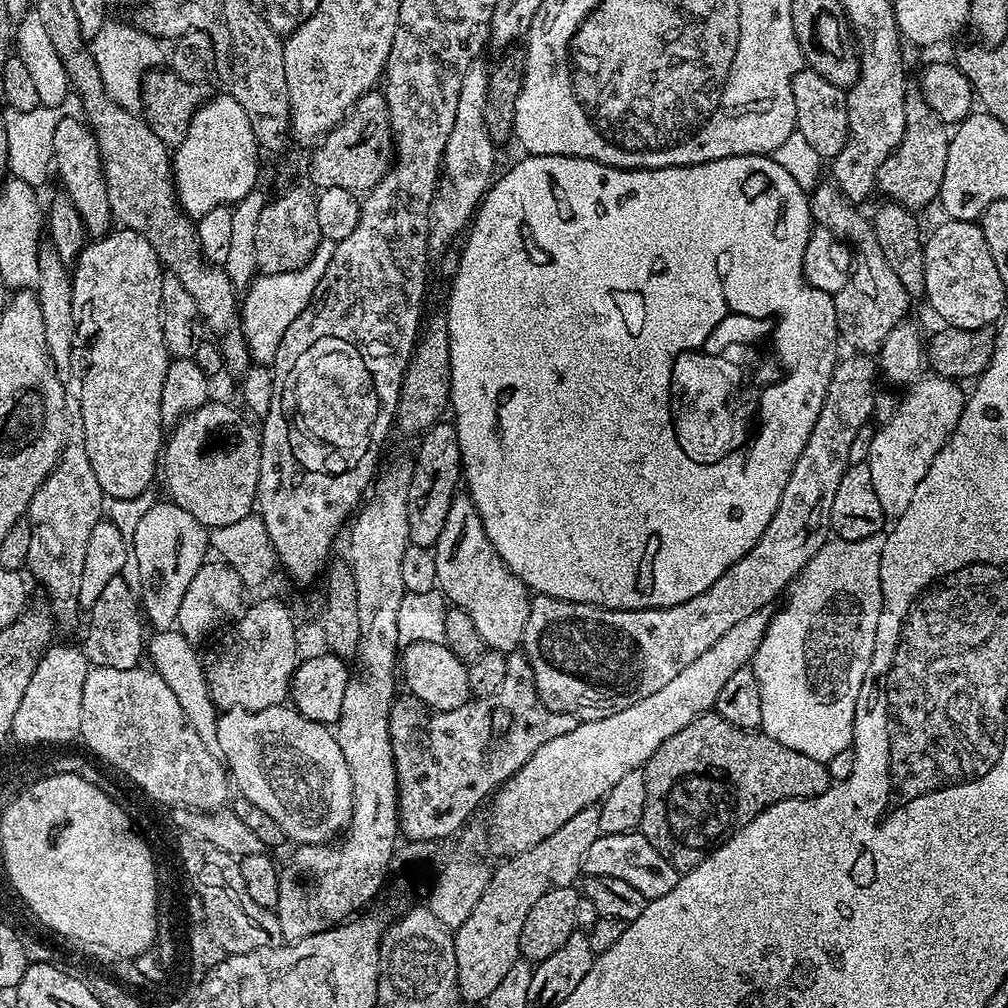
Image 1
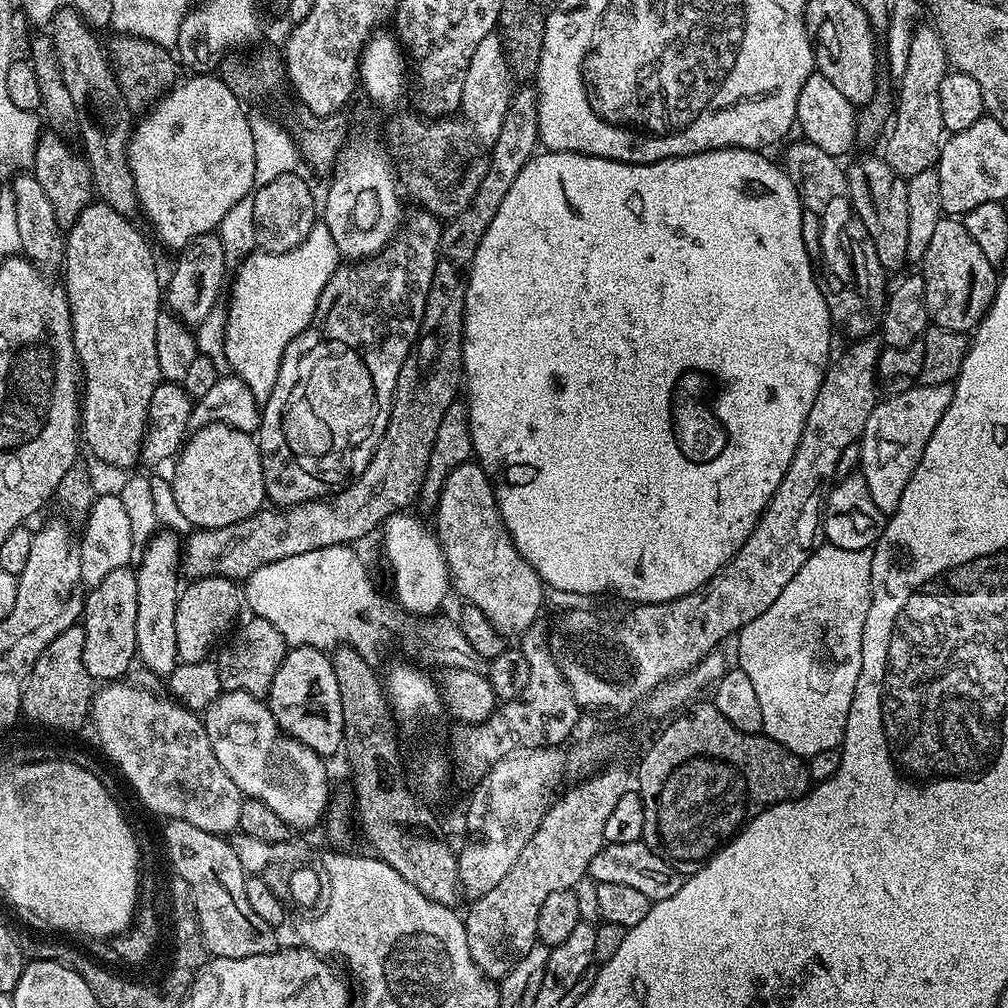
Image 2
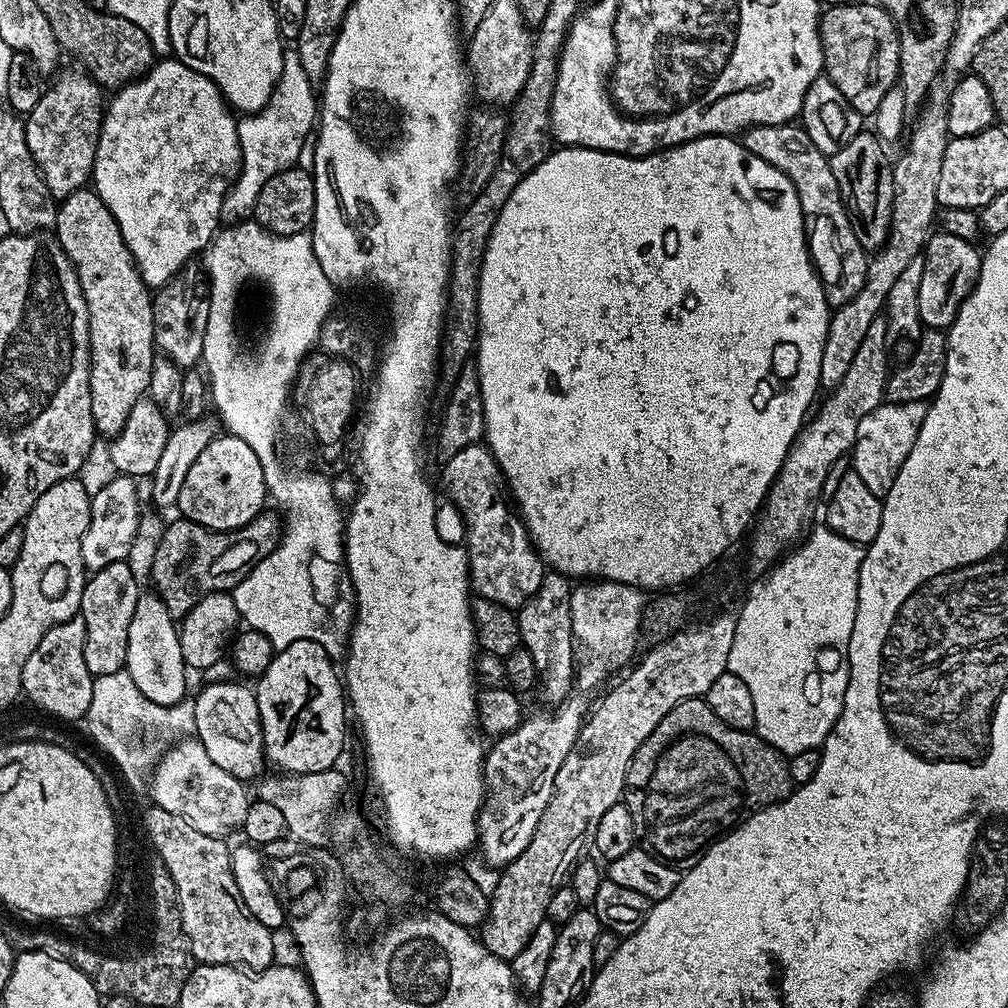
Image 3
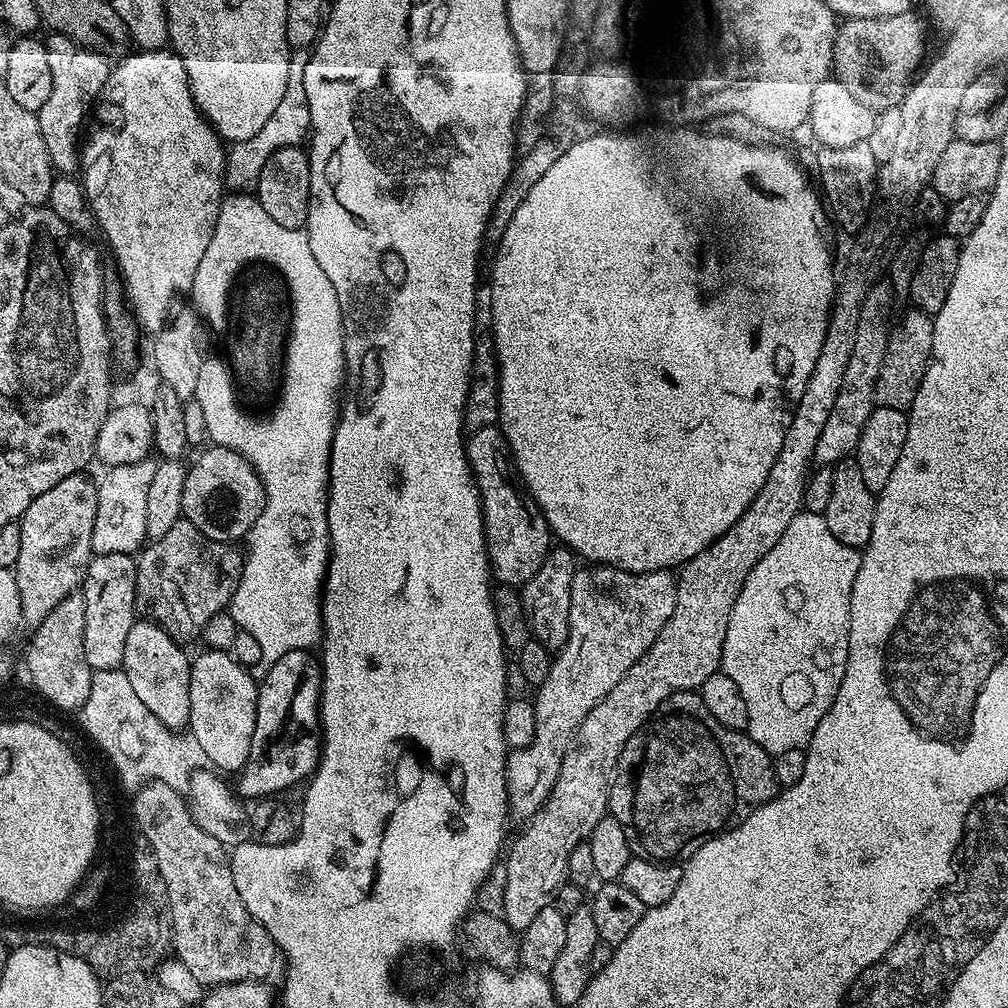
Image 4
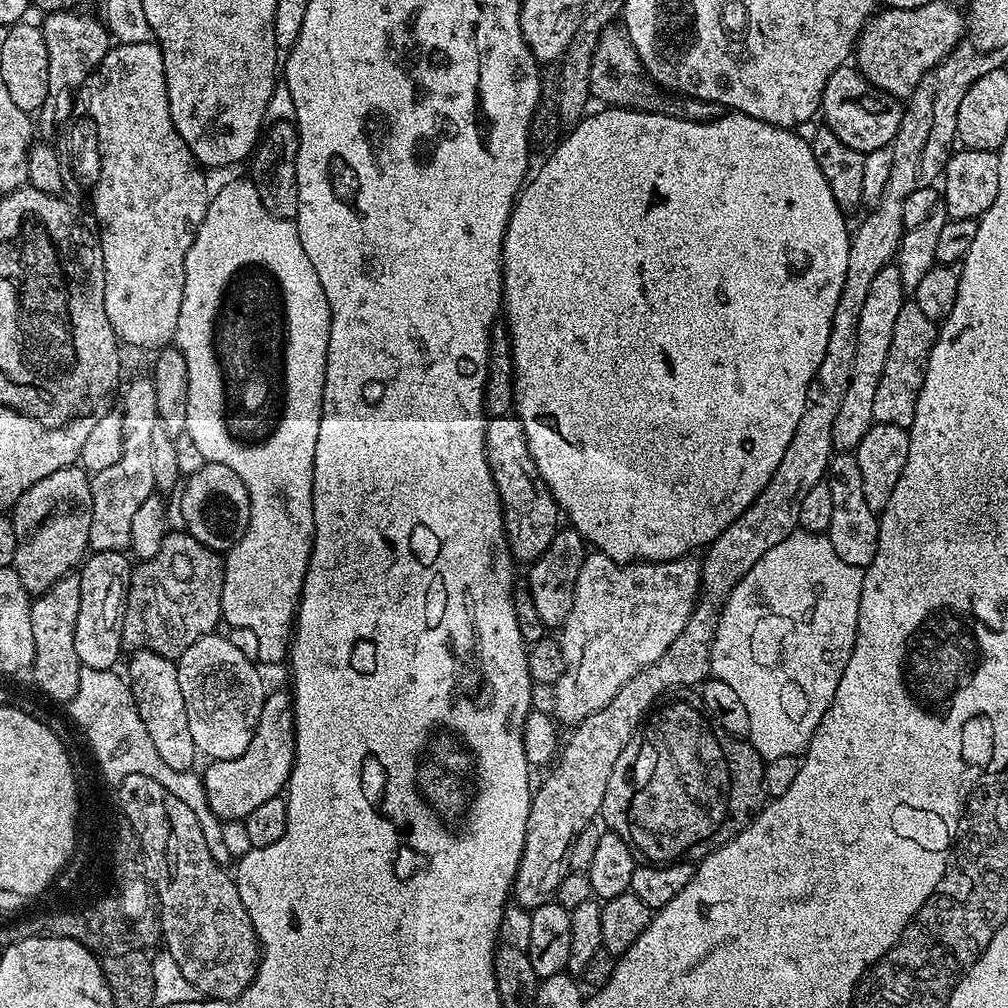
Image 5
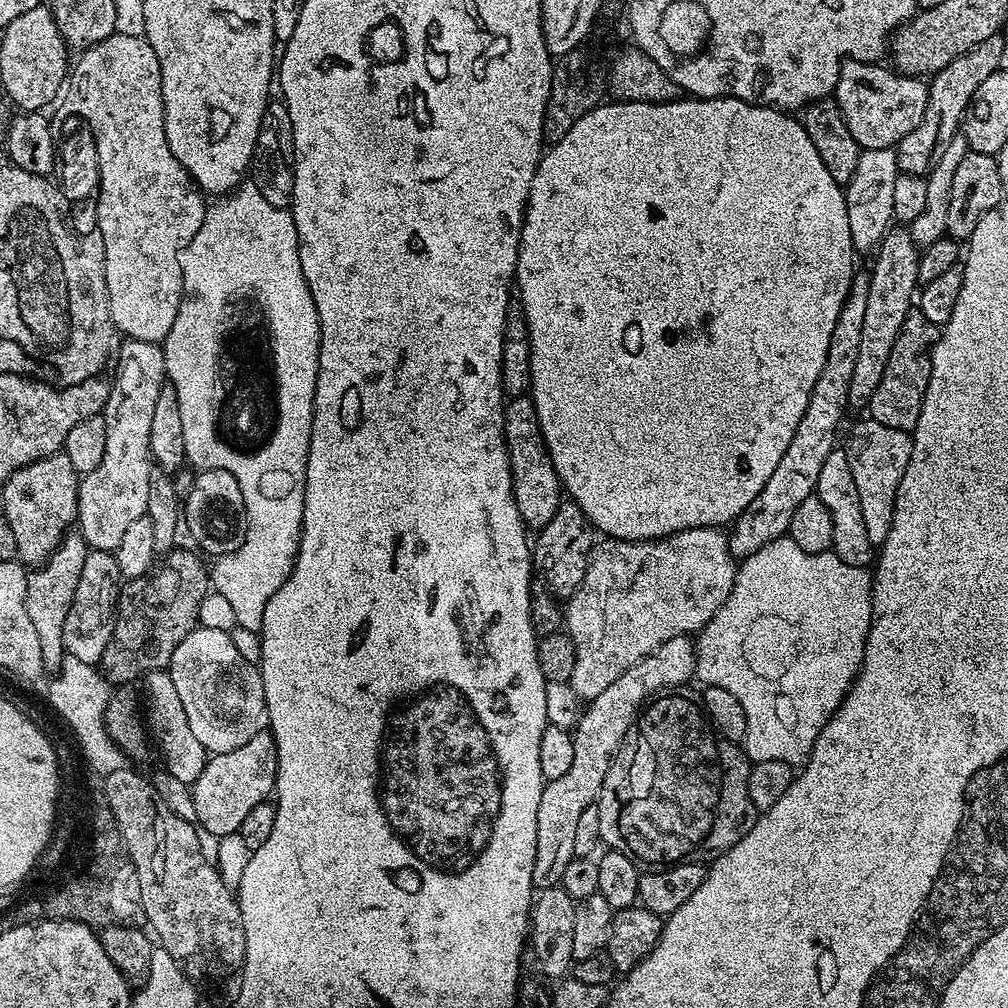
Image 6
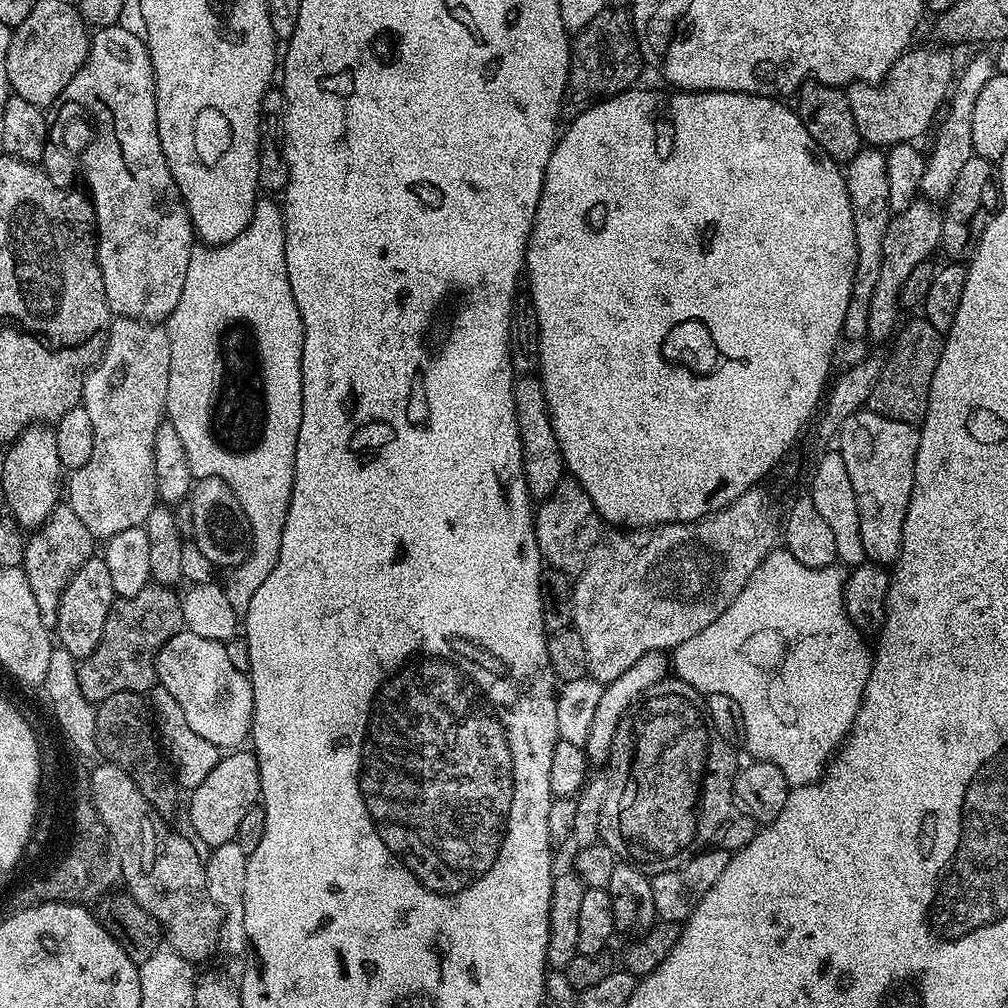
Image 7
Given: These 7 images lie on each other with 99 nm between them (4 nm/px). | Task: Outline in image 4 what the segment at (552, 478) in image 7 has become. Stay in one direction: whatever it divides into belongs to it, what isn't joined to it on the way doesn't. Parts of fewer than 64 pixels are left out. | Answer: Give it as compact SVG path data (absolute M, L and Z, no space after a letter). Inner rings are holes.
M499 427L477 428L467 437L468 465L480 491L484 511L484 537L488 543L488 563L501 585L522 586L542 566L554 544L551 528L544 515L527 494L519 496L504 471L510 468L510 456L502 447L504 434Z

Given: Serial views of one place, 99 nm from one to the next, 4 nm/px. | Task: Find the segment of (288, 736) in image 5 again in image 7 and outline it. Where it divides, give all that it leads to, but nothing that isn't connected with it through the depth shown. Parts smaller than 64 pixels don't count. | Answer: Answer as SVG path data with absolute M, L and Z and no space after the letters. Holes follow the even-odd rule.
M232 750L221 755L214 770L210 770L210 775L202 781L202 786L191 789L190 796L192 801L186 808L186 814L198 838L202 838L209 849L233 843L246 810L257 807L260 800L260 771L255 752Z

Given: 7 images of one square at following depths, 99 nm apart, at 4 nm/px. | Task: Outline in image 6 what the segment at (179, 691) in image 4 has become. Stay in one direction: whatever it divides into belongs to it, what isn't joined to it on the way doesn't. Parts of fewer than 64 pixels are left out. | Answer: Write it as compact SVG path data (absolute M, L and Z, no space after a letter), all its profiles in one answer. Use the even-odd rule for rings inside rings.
M157 670L149 672L143 677L142 685L148 691L146 696L146 728L151 739L160 747L160 752L164 755L164 764L167 775L178 778L178 782L192 785L202 774L204 763L207 762L209 753L204 751L202 742L194 738L190 731L190 722L186 722L186 709L182 707L182 701L178 699L178 690L174 690L174 682L170 678L167 670Z

